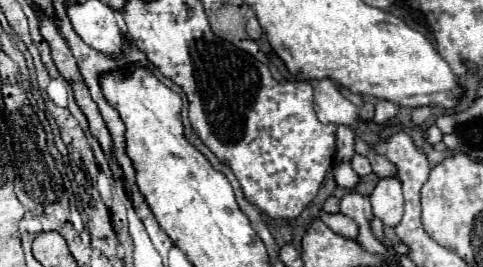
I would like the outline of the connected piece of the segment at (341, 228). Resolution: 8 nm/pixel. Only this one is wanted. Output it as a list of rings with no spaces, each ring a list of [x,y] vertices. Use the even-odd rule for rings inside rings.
[[[322,213],[320,219],[338,235],[342,237],[348,237],[352,241],[358,239],[358,225],[356,221],[352,221],[350,217],[344,217],[342,213],[336,213],[336,215],[328,215],[328,213]]]

